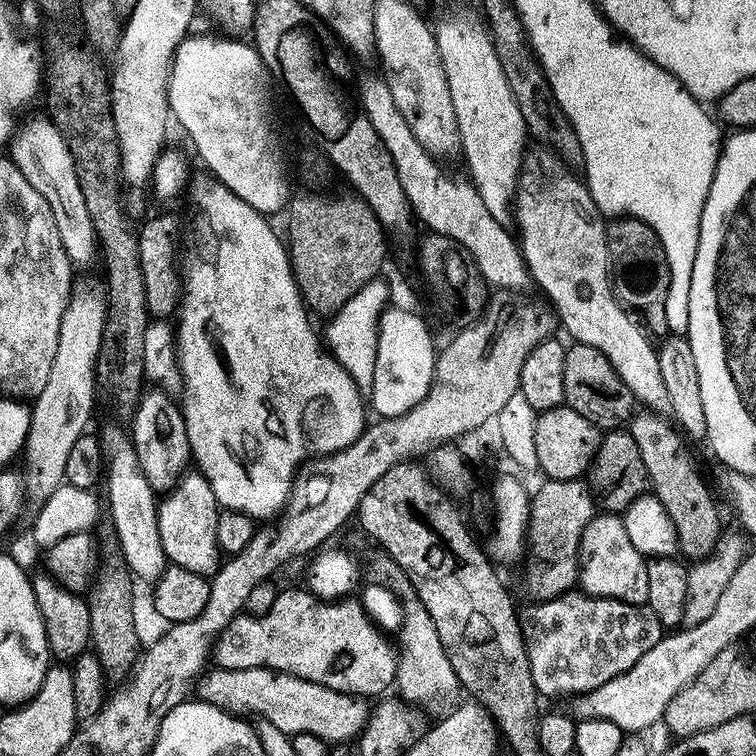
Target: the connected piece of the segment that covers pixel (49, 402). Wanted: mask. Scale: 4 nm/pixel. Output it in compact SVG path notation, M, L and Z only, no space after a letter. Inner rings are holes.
M77 287L69 296L62 316L50 378L46 378L42 394L30 404L30 430L22 449L22 484L27 495L32 495L36 502L50 498L56 487L65 483L70 450L78 438L86 435L87 428L84 427L92 420L92 411L96 408L96 355L100 352L100 343L102 346L106 340L105 321L106 312L101 301L99 304L86 289Z

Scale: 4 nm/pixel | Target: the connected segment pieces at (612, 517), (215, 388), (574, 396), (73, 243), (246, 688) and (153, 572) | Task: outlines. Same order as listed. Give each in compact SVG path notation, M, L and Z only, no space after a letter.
M598 514L580 535L580 567L578 584L589 596L618 599L624 603L643 605L648 598L646 557L634 550L623 519L616 514Z
M212 178L208 180L196 180L193 179L190 184L190 192L192 188L192 204L196 207L196 212L200 217L196 220L196 245L192 248L192 253L184 260L182 260L182 299L178 305L178 317L180 316L180 321L175 321L174 324L174 335L176 338L176 363L180 365L180 378L182 381L182 389L188 397L185 398L184 404L182 403L182 411L184 413L184 425L186 426L186 434L188 435L188 451L190 453L191 459L194 461L195 467L201 472L201 474L206 478L206 482L210 482L210 490L214 490L214 498L220 503L221 509L227 510L229 512L239 512L241 516L248 517L249 520L253 522L261 522L260 520L266 520L262 522L268 522L268 520L273 516L273 518L279 517L281 515L282 509L288 501L288 496L292 492L293 480L295 480L297 473L300 471L302 465L309 458L330 456L335 452L340 452L346 447L350 447L356 439L365 430L366 419L364 420L364 404L366 408L365 397L356 389L356 383L350 378L342 366L338 363L335 358L333 358L331 352L328 351L327 347L316 337L316 332L312 329L312 324L308 319L310 319L310 313L304 303L304 299L300 296L300 291L296 285L296 277L292 275L292 261L288 259L288 249L286 247L285 241L275 232L274 229L268 225L269 217L265 213L259 212L257 208L251 208L246 202L242 202L242 198L238 198L229 188L224 184L221 184L219 180Z
M572 342L565 347L564 357L564 404L582 414L582 418L586 418L586 422L590 422L595 428L623 429L631 421L638 401L634 394L630 394L630 386L626 386L622 378L618 378L618 370L610 366L606 354L602 354L602 350L594 350L594 346Z
M51 119L32 120L29 124L21 123L17 127L10 141L10 158L18 166L18 170L22 170L22 178L26 178L26 182L30 182L30 186L34 186L34 190L38 190L38 194L42 194L42 198L46 198L46 202L50 206L50 211L54 214L54 226L58 226L58 238L62 238L62 246L66 250L66 254L71 258L73 265L88 264L92 259L98 256L98 237L94 230L94 222L90 222L90 210L86 210L86 198L82 198L82 186L78 186L78 170L74 170L74 157L70 154L70 146L66 146L66 138L62 138L62 134L58 134L58 126L52 124Z
M213 667L195 681L194 692L199 699L223 708L225 712L249 712L252 718L268 720L283 733L291 736L312 733L326 744L353 741L365 727L370 713L369 703L361 697L330 690L326 686L318 686L309 680L269 668L226 670Z
M127 431L103 433L102 443L106 484L108 480L106 510L112 514L110 522L118 534L120 556L137 581L155 582L165 568L169 567L166 554L162 550L162 538L158 538L158 493L150 486Z

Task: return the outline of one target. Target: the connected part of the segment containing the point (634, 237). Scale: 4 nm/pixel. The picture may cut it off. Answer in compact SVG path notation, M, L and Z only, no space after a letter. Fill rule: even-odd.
M618 216L609 219L608 230L608 271L612 281L612 292L625 310L637 308L643 327L653 337L663 337L668 332L666 322L666 298L670 290L670 266L666 250L646 222L633 216Z

